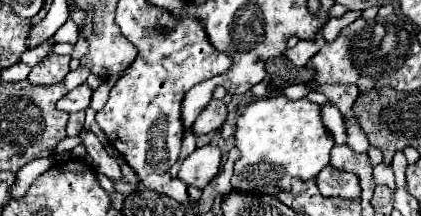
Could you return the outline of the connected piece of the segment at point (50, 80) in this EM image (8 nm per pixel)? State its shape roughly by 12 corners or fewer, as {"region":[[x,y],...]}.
{"region":[[51,55],[29,73],[33,85],[53,85],[69,73],[69,55]]}

